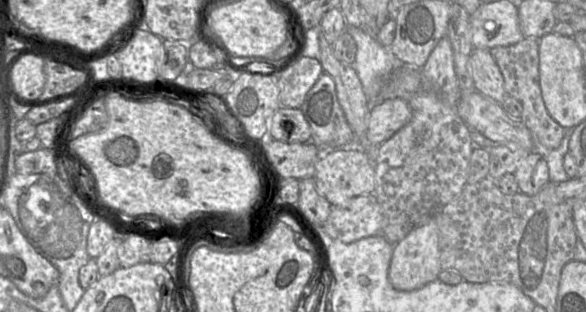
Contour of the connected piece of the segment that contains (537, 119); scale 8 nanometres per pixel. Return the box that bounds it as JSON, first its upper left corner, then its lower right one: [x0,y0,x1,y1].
[490,38,565,156]

